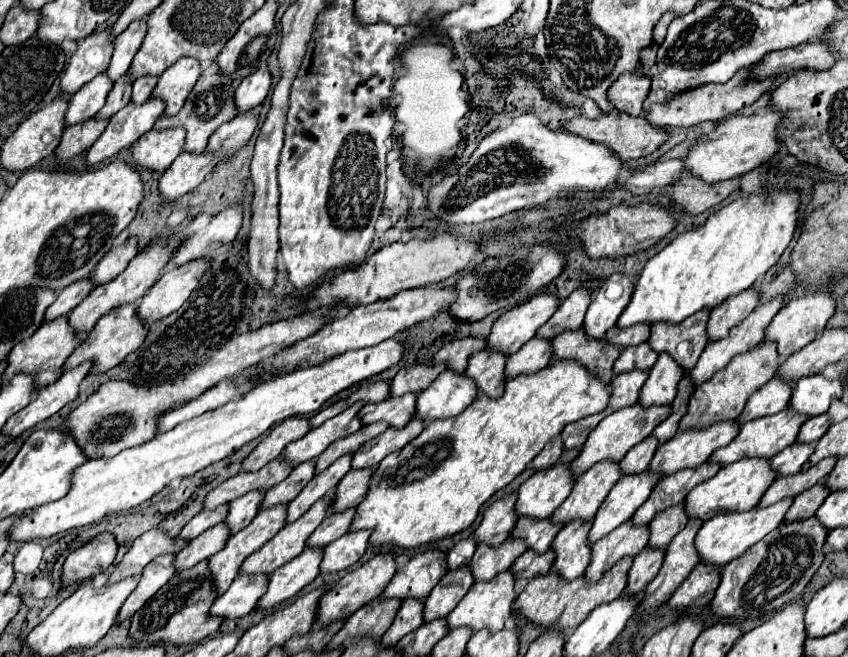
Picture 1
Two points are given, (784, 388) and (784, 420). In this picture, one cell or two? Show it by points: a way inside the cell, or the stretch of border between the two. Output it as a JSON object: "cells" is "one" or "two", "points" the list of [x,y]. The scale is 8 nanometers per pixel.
{"cells":"two","points":[[740,426],[753,422],[753,419],[776,415],[788,406]]}

